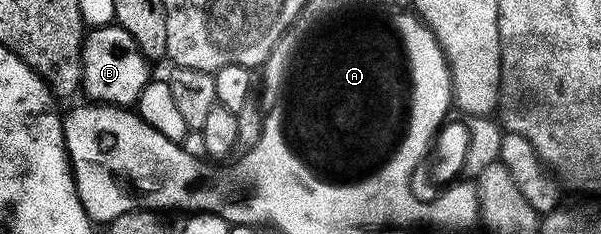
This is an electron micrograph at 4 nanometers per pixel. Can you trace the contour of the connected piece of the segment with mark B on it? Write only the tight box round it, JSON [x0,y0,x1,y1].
[81,25,151,108]

